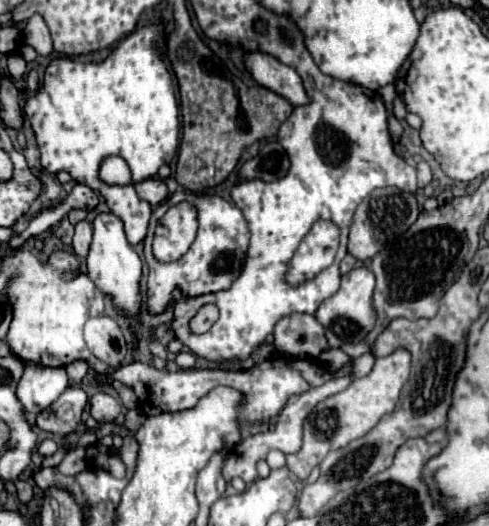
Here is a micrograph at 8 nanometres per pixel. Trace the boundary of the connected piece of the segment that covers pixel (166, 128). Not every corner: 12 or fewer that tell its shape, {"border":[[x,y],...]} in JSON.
{"border":[[160,20],[100,64],[52,58],[24,108],[42,168],[98,190],[144,240],[152,208],[104,184],[178,150],[180,112]]}

